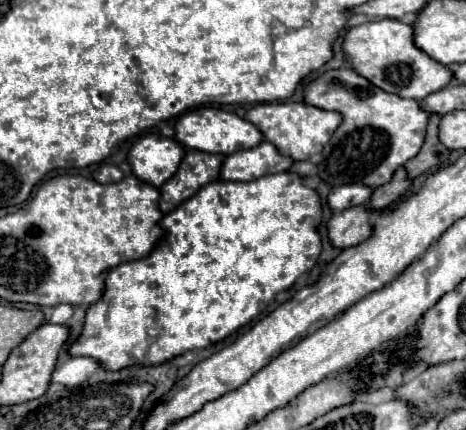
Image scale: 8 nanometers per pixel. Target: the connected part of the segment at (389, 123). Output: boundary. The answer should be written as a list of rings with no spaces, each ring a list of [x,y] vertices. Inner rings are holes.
[[[350,67],[326,71],[322,77],[312,81],[306,89],[304,103],[340,111],[344,115],[344,121],[324,147],[318,165],[320,177],[328,185],[364,183],[368,187],[380,187],[388,183],[396,169],[420,151],[424,143],[424,127],[428,127],[430,119],[430,113],[424,111],[418,101],[380,91]]]

